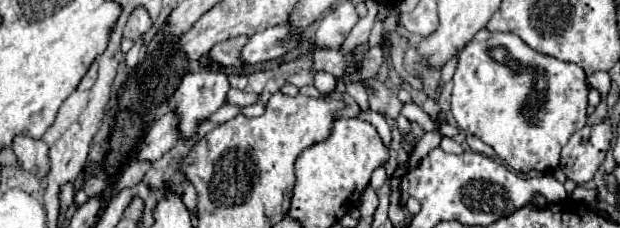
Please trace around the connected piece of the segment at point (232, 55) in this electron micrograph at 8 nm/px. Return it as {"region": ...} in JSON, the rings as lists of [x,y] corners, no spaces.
{"region":[[[244,35],[220,41],[210,49],[208,57],[224,67],[242,67],[242,61],[238,61],[238,49],[242,49],[244,43],[246,43]]]}

